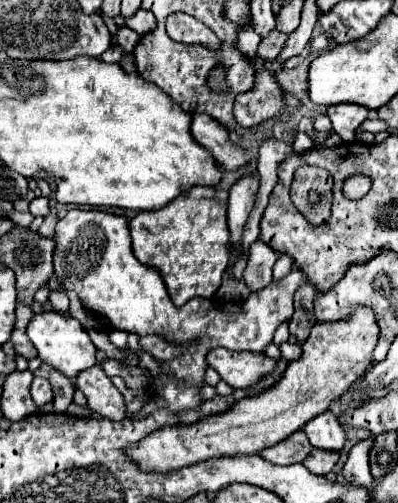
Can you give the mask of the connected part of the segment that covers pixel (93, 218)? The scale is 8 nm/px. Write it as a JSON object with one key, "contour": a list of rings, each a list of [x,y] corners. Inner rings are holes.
{"contour":[[[72,209],[66,213],[64,219],[60,219],[56,223],[54,241],[56,241],[54,275],[66,291],[78,293],[78,297],[86,309],[108,319],[112,329],[120,329],[120,331],[134,333],[134,335],[162,335],[166,341],[182,347],[182,353],[178,357],[162,363],[162,373],[170,377],[164,383],[164,389],[160,389],[158,395],[148,397],[144,401],[142,409],[132,415],[134,419],[144,419],[160,407],[170,409],[172,413],[190,411],[190,409],[200,407],[200,403],[202,403],[200,387],[204,385],[204,373],[208,369],[208,363],[206,363],[208,351],[212,351],[216,347],[226,347],[226,349],[234,349],[234,351],[264,353],[264,349],[272,343],[272,337],[274,337],[274,331],[278,329],[278,325],[292,319],[292,311],[294,311],[292,297],[294,297],[294,291],[304,283],[302,273],[294,267],[284,279],[272,281],[270,287],[264,287],[262,291],[250,293],[250,297],[244,299],[242,303],[220,303],[220,301],[214,303],[208,299],[194,299],[194,307],[178,309],[178,307],[174,307],[174,303],[170,303],[170,297],[166,295],[166,287],[164,287],[158,271],[154,271],[152,267],[142,267],[142,263],[138,263],[134,259],[134,253],[130,251],[130,229],[128,229],[126,217],[118,217],[118,215],[102,213],[102,211]],[[178,381],[186,383],[184,389],[178,387]]]}

